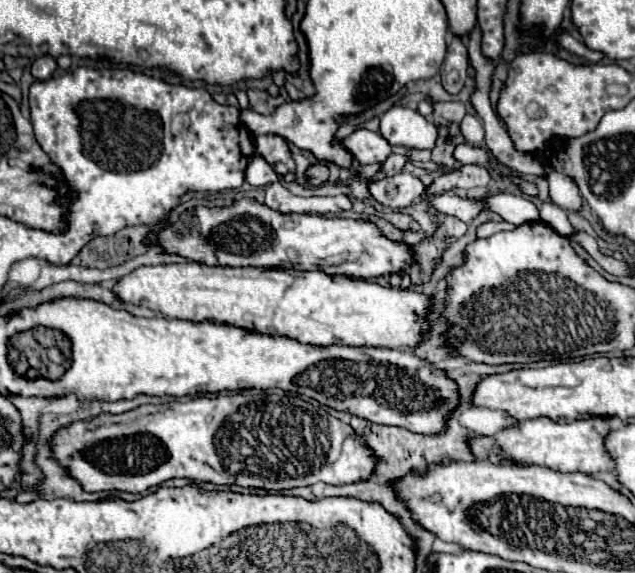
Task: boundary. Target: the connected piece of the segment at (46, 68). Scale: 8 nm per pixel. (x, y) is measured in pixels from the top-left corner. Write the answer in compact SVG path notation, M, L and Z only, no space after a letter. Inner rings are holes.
M43 55L43 57L39 57L39 59L33 63L31 73L33 73L35 79L49 79L55 69L57 69L55 59L53 59L51 55Z

